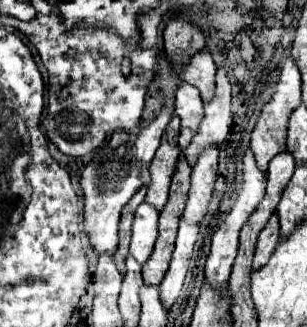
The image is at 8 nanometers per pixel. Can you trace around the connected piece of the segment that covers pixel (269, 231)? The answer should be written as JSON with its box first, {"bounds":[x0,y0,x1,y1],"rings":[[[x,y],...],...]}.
{"bounds":[254,212,280,270],"rings":[[[274,212],[258,236],[256,252],[254,252],[254,270],[258,270],[260,266],[264,266],[264,262],[268,262],[278,240],[280,240],[280,222],[278,222],[278,216]]]}

